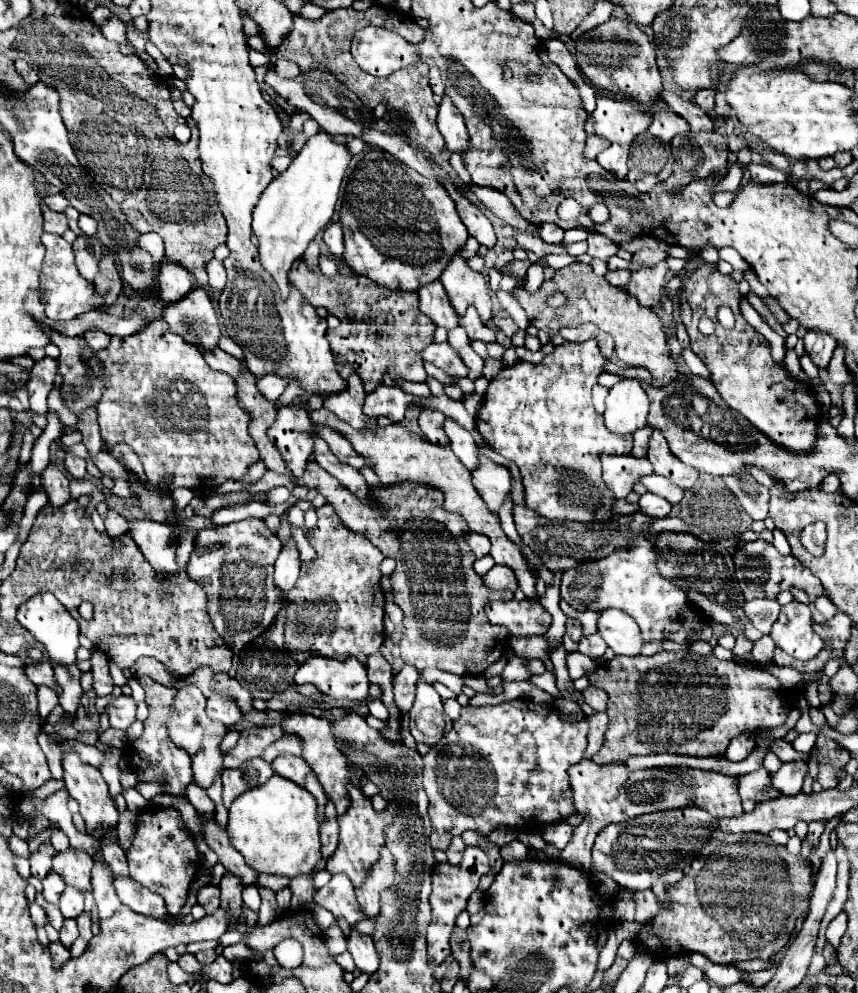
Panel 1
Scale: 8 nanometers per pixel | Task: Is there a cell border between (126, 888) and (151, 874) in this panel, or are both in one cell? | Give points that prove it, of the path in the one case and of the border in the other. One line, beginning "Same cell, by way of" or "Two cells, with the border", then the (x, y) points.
Two cells, with the border (130, 876), (134, 881), (141, 883), (150, 891), (163, 897), (169, 914)

